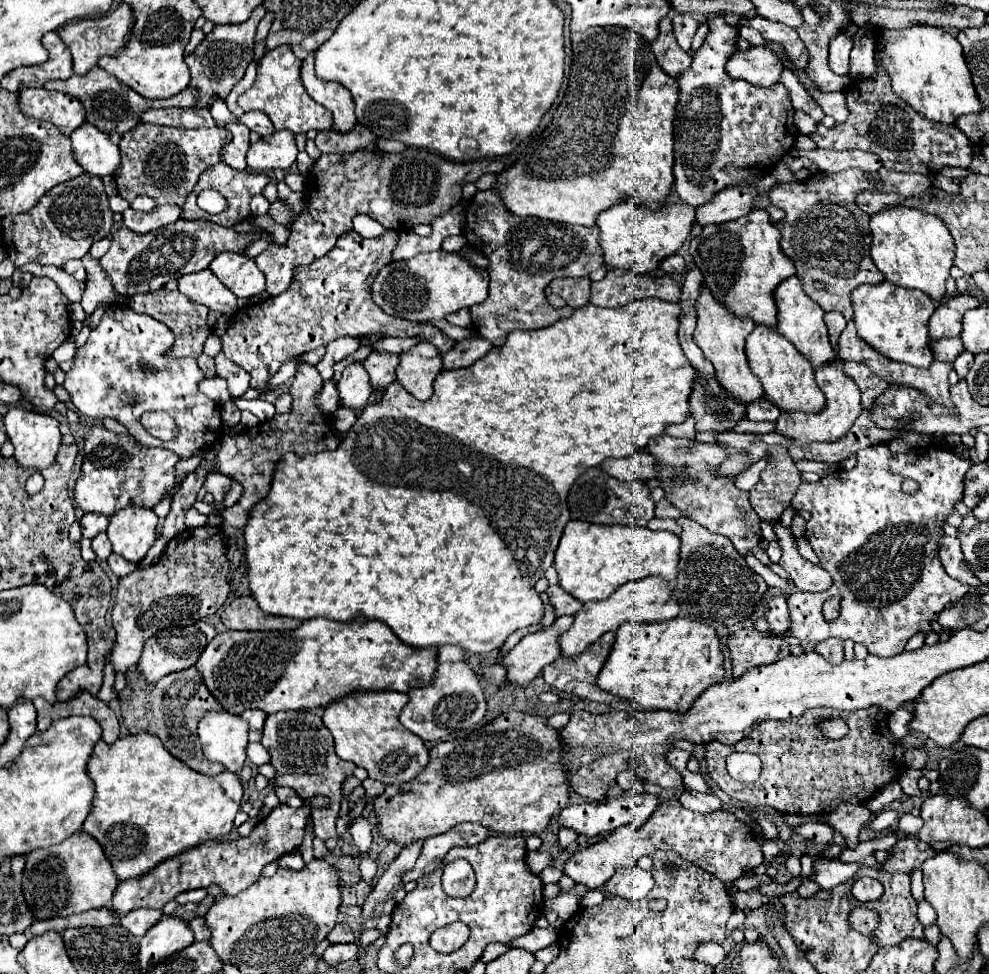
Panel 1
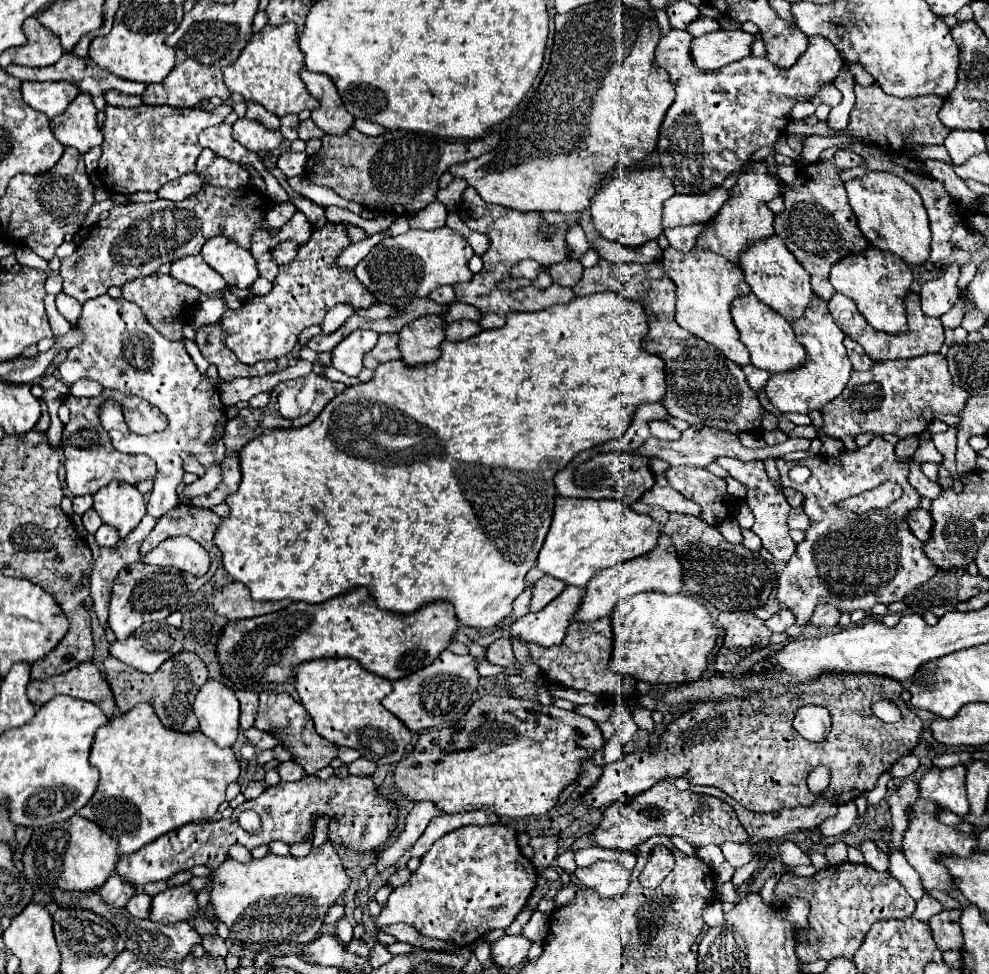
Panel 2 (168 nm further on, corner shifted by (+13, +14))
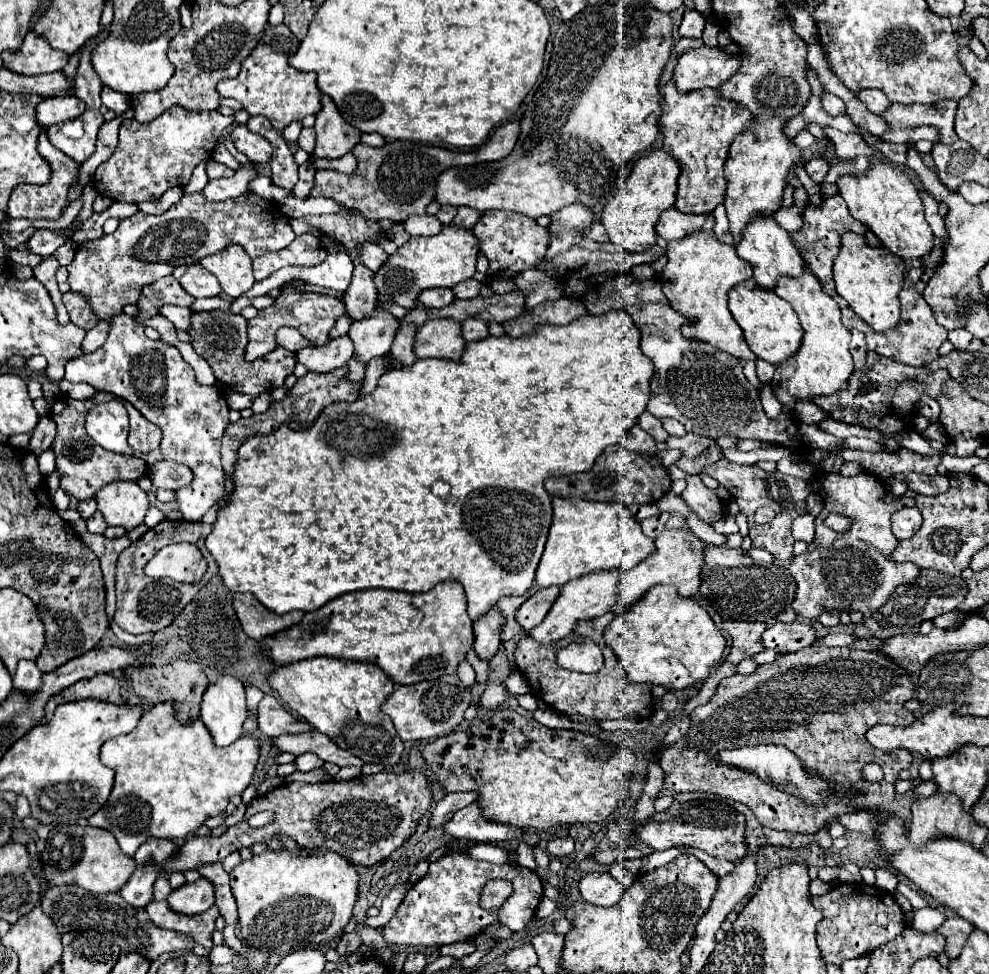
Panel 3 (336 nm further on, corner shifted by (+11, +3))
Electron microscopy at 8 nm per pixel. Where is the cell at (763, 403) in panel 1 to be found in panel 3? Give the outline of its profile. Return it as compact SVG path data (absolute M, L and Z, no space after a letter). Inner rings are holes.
M757 359L755 365L757 365L757 377L759 377L759 381L761 381L761 383L771 383L775 367L773 367L771 363L765 363L763 359Z

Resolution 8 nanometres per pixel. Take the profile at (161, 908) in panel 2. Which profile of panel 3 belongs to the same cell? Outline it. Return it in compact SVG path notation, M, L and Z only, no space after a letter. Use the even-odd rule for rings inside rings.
M199 877L195 883L185 883L183 887L171 891L167 901L177 913L199 915L215 903L215 887L209 879Z

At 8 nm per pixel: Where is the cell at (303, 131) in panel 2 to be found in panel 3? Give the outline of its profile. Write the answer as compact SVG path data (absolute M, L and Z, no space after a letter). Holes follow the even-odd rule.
M303 127L303 131L301 131L297 143L299 143L301 149L305 149L307 153L311 153L311 151L315 149L315 129L313 129L313 127L311 127L311 129Z

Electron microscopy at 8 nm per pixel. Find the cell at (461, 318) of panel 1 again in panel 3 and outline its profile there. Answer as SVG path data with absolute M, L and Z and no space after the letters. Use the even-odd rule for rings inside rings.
M435 287L435 289L429 289L429 291L423 291L419 295L419 301L425 303L427 307L447 307L449 303L453 303L453 291L451 289L445 289L445 287Z

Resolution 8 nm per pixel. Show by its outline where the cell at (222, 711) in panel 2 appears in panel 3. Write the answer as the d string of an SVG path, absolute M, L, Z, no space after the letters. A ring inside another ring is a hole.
M223 675L207 687L201 701L201 721L211 731L217 747L227 747L243 735L245 717L245 687L239 679Z

